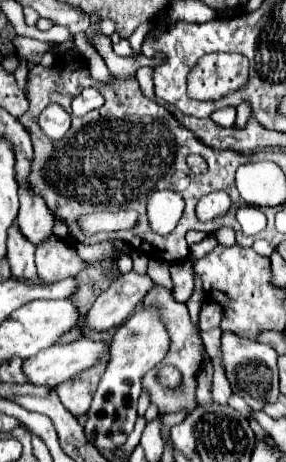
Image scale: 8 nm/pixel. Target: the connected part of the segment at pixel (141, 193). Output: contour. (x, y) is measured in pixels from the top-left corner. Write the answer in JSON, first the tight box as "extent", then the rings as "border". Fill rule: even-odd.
{"extent":[19,60,253,262],"border":[[[69,60],[69,62],[59,62],[55,68],[43,68],[43,66],[33,66],[29,70],[29,84],[27,84],[27,100],[29,100],[29,110],[19,118],[19,122],[25,126],[25,130],[31,136],[33,142],[33,162],[31,162],[31,172],[27,178],[29,190],[39,194],[45,202],[47,208],[53,212],[57,220],[63,220],[71,232],[71,236],[81,242],[81,244],[97,244],[109,238],[109,234],[97,234],[97,236],[85,236],[79,226],[77,218],[89,212],[101,212],[101,210],[137,210],[139,218],[133,230],[129,232],[115,232],[113,238],[129,240],[133,236],[139,238],[147,246],[135,246],[131,240],[127,242],[135,250],[147,254],[149,258],[155,260],[165,260],[165,262],[177,262],[185,260],[185,234],[189,230],[205,230],[211,232],[221,226],[229,226],[237,232],[237,244],[239,246],[251,246],[253,238],[243,236],[239,222],[231,216],[235,216],[235,210],[239,206],[239,194],[237,188],[233,186],[235,180],[235,168],[239,166],[239,160],[243,160],[243,154],[235,154],[233,150],[215,150],[205,144],[199,144],[199,140],[185,128],[181,126],[175,116],[171,116],[169,110],[159,106],[155,100],[149,100],[143,96],[139,90],[137,80],[119,80],[113,78],[107,84],[95,82],[89,76],[87,64],[79,60]],[[83,88],[97,88],[103,98],[105,106],[99,110],[89,112],[83,118],[73,116],[69,132],[61,140],[51,140],[47,138],[39,126],[33,122],[35,116],[47,108],[51,102],[61,104],[65,110],[71,108],[71,100],[79,96]],[[189,154],[201,154],[209,166],[209,170],[203,176],[191,176],[191,186],[181,192],[185,200],[185,212],[183,218],[179,220],[177,228],[167,234],[167,236],[149,236],[149,222],[147,222],[147,198],[153,194],[153,190],[163,190],[165,184],[171,188],[171,176],[175,170],[187,170],[185,158]],[[155,158],[159,162],[155,164]],[[209,190],[225,190],[231,196],[231,208],[225,216],[215,218],[213,222],[197,222],[195,216],[195,206],[197,200]]]}

